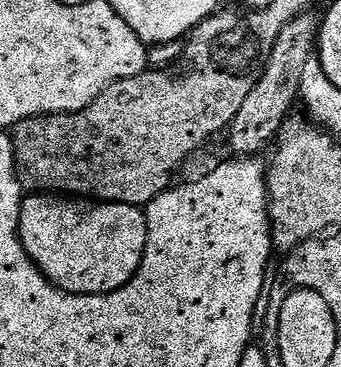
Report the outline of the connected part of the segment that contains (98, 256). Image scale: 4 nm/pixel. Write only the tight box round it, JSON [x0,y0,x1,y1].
[21,194,149,296]

